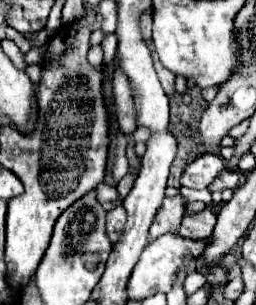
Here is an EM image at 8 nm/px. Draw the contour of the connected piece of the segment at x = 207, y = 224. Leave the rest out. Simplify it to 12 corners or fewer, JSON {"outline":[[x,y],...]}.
{"outline":[[209,208],[187,212],[179,234],[205,240],[213,232],[217,214]]}

